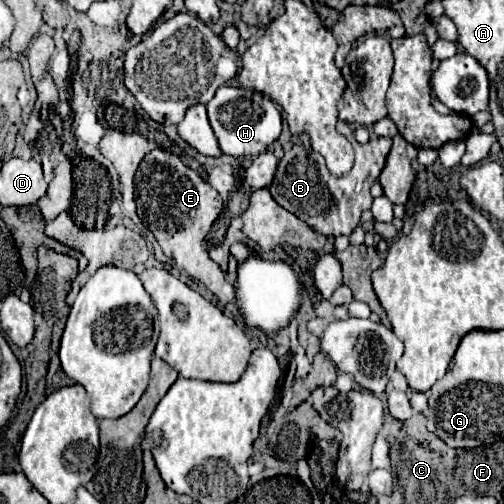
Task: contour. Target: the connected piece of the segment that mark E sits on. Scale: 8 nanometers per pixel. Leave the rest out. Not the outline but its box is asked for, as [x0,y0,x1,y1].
[135,148,235,306]

